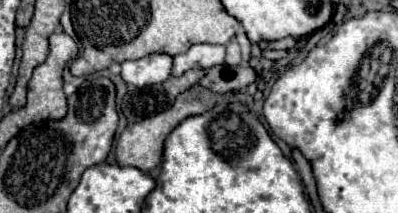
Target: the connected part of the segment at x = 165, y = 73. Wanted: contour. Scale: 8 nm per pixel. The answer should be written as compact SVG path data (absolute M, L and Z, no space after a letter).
M151 54L139 60L129 60L121 64L121 78L131 86L151 86L165 82L171 74L173 58L167 54Z

